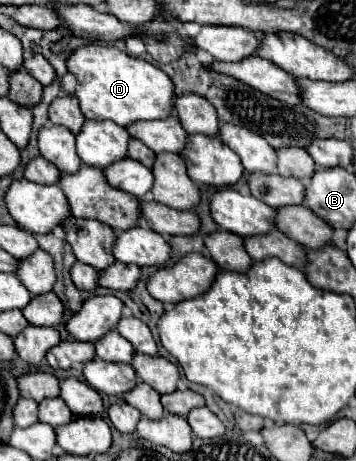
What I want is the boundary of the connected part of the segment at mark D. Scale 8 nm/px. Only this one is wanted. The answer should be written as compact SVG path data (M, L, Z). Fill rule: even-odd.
M90 44L72 50L66 66L78 80L74 96L88 120L112 120L118 126L128 126L136 120L166 118L172 112L174 86L170 78L142 58L130 56L114 46Z

